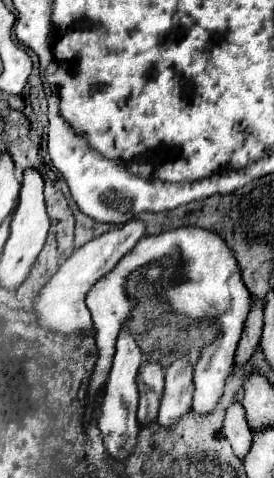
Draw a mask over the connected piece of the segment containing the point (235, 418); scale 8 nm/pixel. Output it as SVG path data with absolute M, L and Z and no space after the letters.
M234 402L228 412L226 412L226 422L224 422L224 434L232 444L234 454L238 456L238 460L244 460L244 456L248 454L250 446L252 446L252 432L250 426L246 422L244 416L244 408Z

